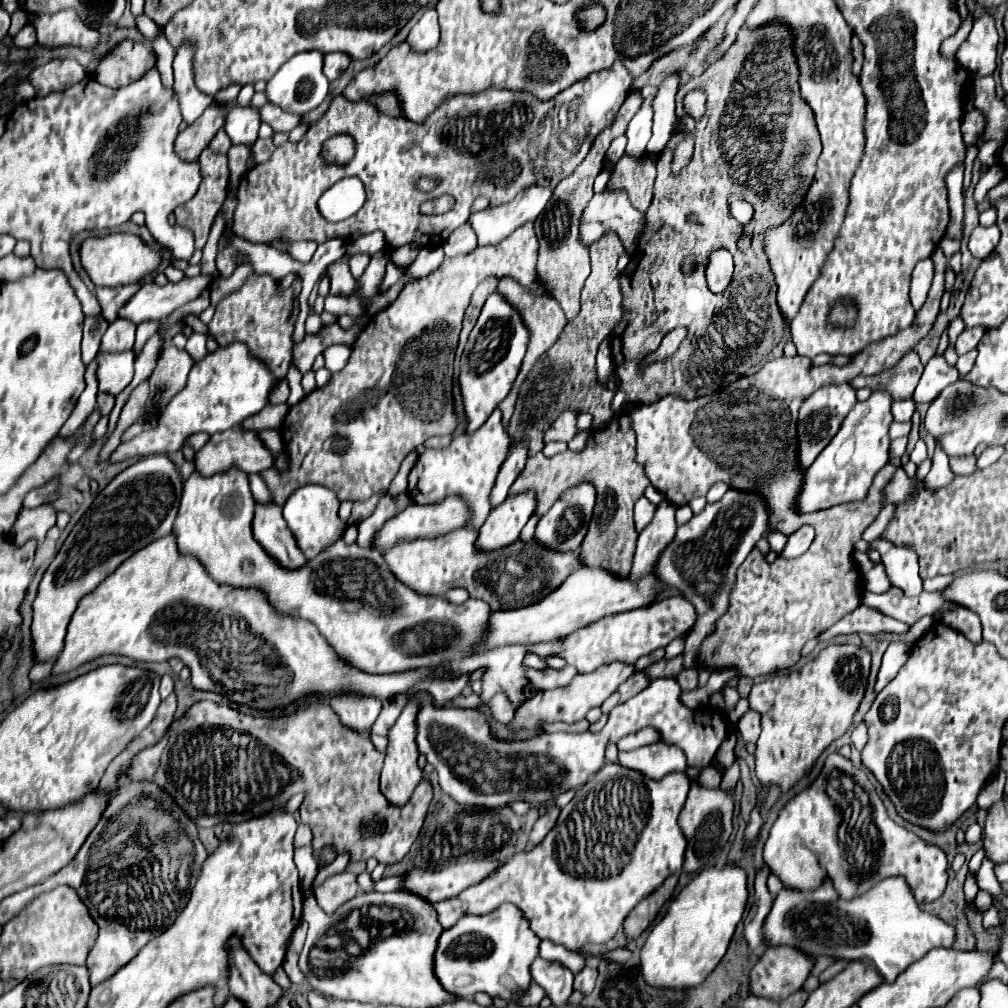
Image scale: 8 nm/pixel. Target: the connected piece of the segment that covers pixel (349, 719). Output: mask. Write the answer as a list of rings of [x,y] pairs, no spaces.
[[[362,694],[332,696],[330,706],[340,716],[342,724],[360,732],[368,732],[382,710],[382,702],[378,698],[362,696]]]

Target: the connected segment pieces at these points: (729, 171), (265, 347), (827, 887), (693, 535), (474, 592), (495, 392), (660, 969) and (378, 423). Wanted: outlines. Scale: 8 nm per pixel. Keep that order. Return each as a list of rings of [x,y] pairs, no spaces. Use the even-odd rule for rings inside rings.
[[[770,20],[768,24],[762,24],[758,30],[748,30],[742,28],[738,34],[738,40],[718,60],[718,64],[712,64],[710,68],[704,70],[698,78],[688,80],[686,84],[680,86],[676,94],[676,116],[682,120],[682,128],[690,128],[696,138],[696,150],[692,162],[682,170],[680,176],[670,174],[670,154],[672,146],[670,142],[658,156],[658,176],[654,184],[654,200],[646,212],[646,232],[642,234],[638,242],[636,256],[632,256],[628,268],[620,276],[622,284],[622,294],[624,294],[624,318],[614,328],[610,336],[610,346],[612,346],[612,358],[614,358],[614,368],[620,378],[620,388],[628,394],[630,402],[638,404],[652,404],[660,400],[662,396],[668,394],[680,394],[686,396],[688,400],[694,396],[708,396],[710,392],[720,392],[730,380],[736,382],[742,376],[750,376],[756,366],[770,354],[770,350],[784,340],[784,322],[786,318],[782,316],[778,302],[776,302],[776,282],[774,274],[770,270],[768,256],[764,252],[764,234],[768,228],[778,228],[780,224],[786,222],[788,216],[794,214],[794,210],[802,204],[804,194],[808,192],[814,172],[816,172],[816,162],[822,152],[820,144],[820,134],[814,122],[814,114],[810,106],[802,100],[800,88],[798,88],[798,62],[794,56],[794,34],[790,32],[790,24],[784,20]],[[702,88],[708,92],[708,108],[706,114],[700,122],[694,122],[682,106],[682,98],[696,90]],[[794,174],[802,182],[798,184],[796,178],[786,184],[786,180]],[[730,186],[744,186],[744,200],[748,200],[754,206],[754,216],[752,220],[742,226],[738,224],[730,212],[728,212],[728,196],[732,194]],[[694,212],[698,216],[698,224],[690,224],[686,220],[686,214]],[[746,234],[750,238],[750,254],[744,254],[738,250],[738,238]],[[714,248],[726,248],[728,252],[736,252],[736,268],[734,268],[734,280],[736,280],[736,316],[732,314],[730,308],[730,292],[722,294],[712,294],[706,286],[706,262],[708,256]],[[696,254],[700,260],[700,266],[696,274],[684,276],[680,262],[682,256]],[[684,326],[688,328],[686,338],[682,340],[680,348],[668,356],[666,360],[650,362],[646,364],[644,370],[638,370],[638,364],[652,352],[658,350],[662,338],[678,328]]]
[[[250,274],[248,280],[228,296],[224,296],[218,302],[216,314],[212,322],[208,324],[210,336],[218,342],[218,346],[228,346],[236,340],[242,340],[250,344],[250,350],[256,356],[262,356],[266,364],[270,364],[270,370],[278,378],[286,378],[290,361],[292,360],[292,310],[294,310],[294,288],[280,288],[278,282],[274,282],[270,276],[258,276]]]
[[[902,878],[882,880],[878,888],[872,888],[866,892],[866,896],[858,896],[858,900],[842,900],[838,892],[834,892],[830,880],[826,880],[826,884],[814,892],[786,892],[784,888],[776,896],[770,916],[766,918],[766,936],[770,936],[770,946],[796,946],[812,956],[828,954],[844,960],[866,958],[876,966],[887,982],[892,983],[898,974],[902,974],[910,964],[918,962],[932,948],[952,948],[956,930],[938,916],[922,912],[914,896],[910,896],[910,888],[906,888]]]
[[[728,490],[720,502],[706,504],[704,510],[678,528],[674,540],[666,546],[654,564],[654,574],[668,586],[680,590],[696,608],[698,624],[686,638],[684,668],[696,668],[696,656],[706,636],[714,634],[716,620],[728,608],[730,588],[736,580],[738,566],[762,538],[768,524],[768,506],[764,496],[748,490]],[[696,574],[700,580],[696,580]]]
[[[460,528],[438,538],[400,540],[386,552],[386,562],[394,576],[416,592],[444,596],[446,590],[462,586],[470,592],[470,596],[488,602],[492,610],[514,610],[536,604],[552,592],[558,582],[582,566],[578,552],[550,550],[540,546],[536,538],[530,538],[528,542],[516,540],[514,544],[494,552],[478,550],[476,538],[476,530]]]
[[[492,292],[482,308],[482,314],[468,338],[466,350],[460,360],[460,388],[464,398],[464,410],[468,416],[466,432],[478,430],[494,412],[494,408],[510,394],[514,380],[520,372],[522,358],[526,354],[528,340],[530,332],[520,312],[500,292]]]
[[[738,864],[702,870],[668,906],[664,918],[652,928],[640,954],[644,980],[658,988],[698,986],[724,958],[730,938],[748,904],[746,872]]]
[[[524,224],[516,228],[508,238],[504,238],[496,246],[478,246],[468,254],[444,258],[444,262],[432,274],[406,284],[396,302],[390,304],[386,310],[378,312],[378,318],[374,316],[374,320],[370,320],[368,326],[360,332],[358,340],[352,346],[352,356],[346,368],[332,374],[328,386],[316,388],[312,394],[304,396],[296,406],[290,408],[280,430],[290,458],[290,470],[286,474],[276,474],[276,470],[270,468],[260,474],[272,490],[274,502],[278,506],[284,506],[288,496],[304,484],[326,486],[336,492],[338,500],[350,502],[368,500],[372,494],[388,492],[388,486],[396,476],[402,460],[412,450],[422,446],[430,436],[446,436],[456,430],[458,416],[454,412],[452,398],[452,364],[458,348],[458,336],[462,330],[462,318],[470,304],[472,292],[488,276],[510,276],[518,280],[518,284],[522,284],[524,288],[530,288],[530,292],[544,294],[542,284],[538,284],[534,276],[538,242],[512,238],[536,238],[534,224]],[[412,414],[432,414],[432,422],[428,422],[428,416]],[[342,442],[344,452],[338,452],[336,448],[342,446]]]

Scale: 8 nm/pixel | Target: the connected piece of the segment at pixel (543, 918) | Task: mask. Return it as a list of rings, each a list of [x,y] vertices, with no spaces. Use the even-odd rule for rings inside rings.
[[[606,764],[578,790],[570,804],[562,808],[556,828],[538,846],[514,854],[480,884],[462,890],[454,898],[434,904],[440,926],[448,930],[462,916],[484,916],[500,908],[500,904],[510,902],[518,906],[518,910],[530,922],[530,930],[542,940],[546,938],[554,944],[562,944],[568,950],[580,950],[586,944],[606,944],[610,938],[614,938],[628,912],[640,900],[652,894],[670,874],[680,872],[686,838],[678,828],[678,814],[686,802],[688,790],[690,780],[684,772],[672,772],[662,780],[652,780],[618,764]]]

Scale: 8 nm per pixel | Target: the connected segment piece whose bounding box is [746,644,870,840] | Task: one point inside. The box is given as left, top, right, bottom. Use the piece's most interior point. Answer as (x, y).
(803, 713)

